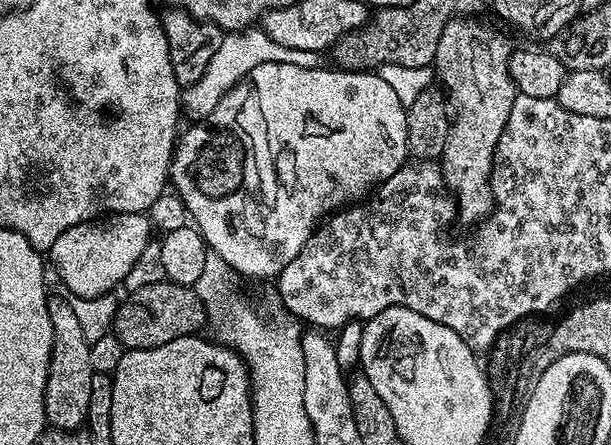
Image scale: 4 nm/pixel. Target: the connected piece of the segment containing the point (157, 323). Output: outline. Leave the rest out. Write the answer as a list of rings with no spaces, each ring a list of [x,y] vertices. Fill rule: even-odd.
[[[162,280],[128,293],[117,309],[113,332],[124,349],[152,349],[174,338],[198,335],[207,323],[207,310],[192,285]]]

